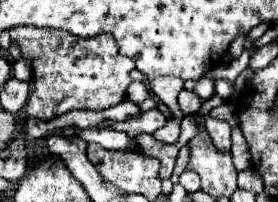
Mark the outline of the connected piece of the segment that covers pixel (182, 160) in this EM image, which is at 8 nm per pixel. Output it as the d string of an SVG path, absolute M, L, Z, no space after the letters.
M188 145L183 146L179 150L179 153L178 153L178 156L175 162L176 166L174 167L173 174L170 178L173 184L179 183L179 176L187 168L187 164L189 161L189 155L190 155L190 148Z

